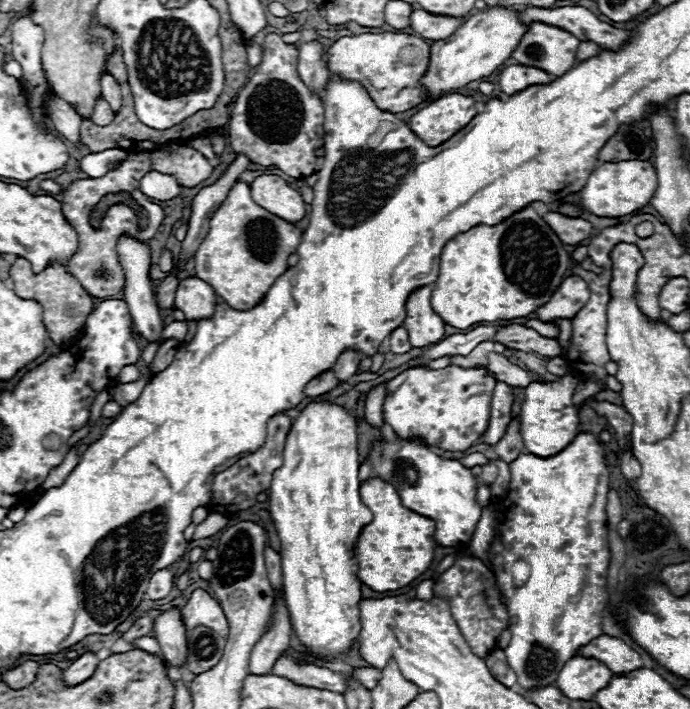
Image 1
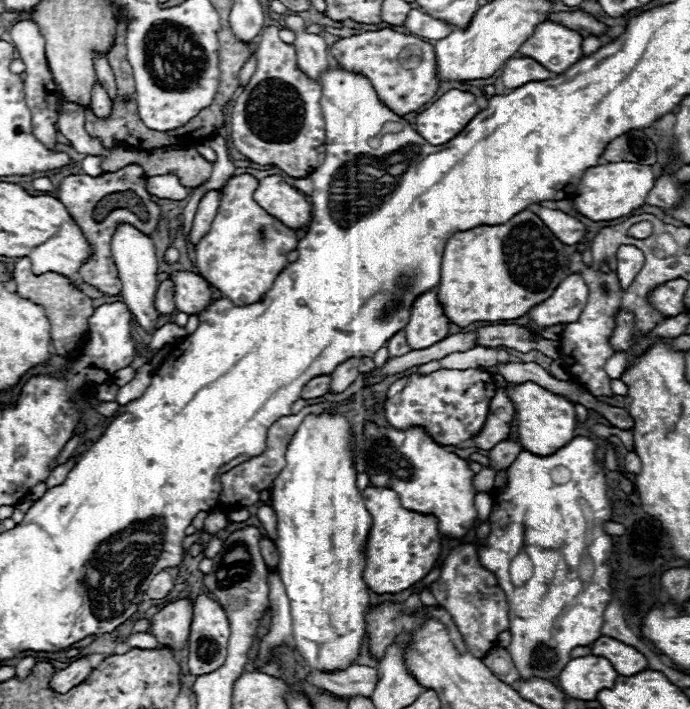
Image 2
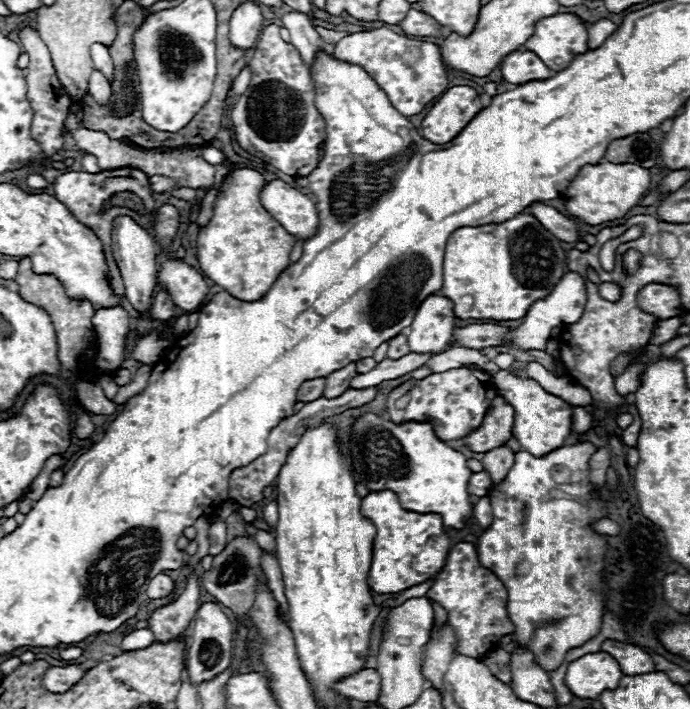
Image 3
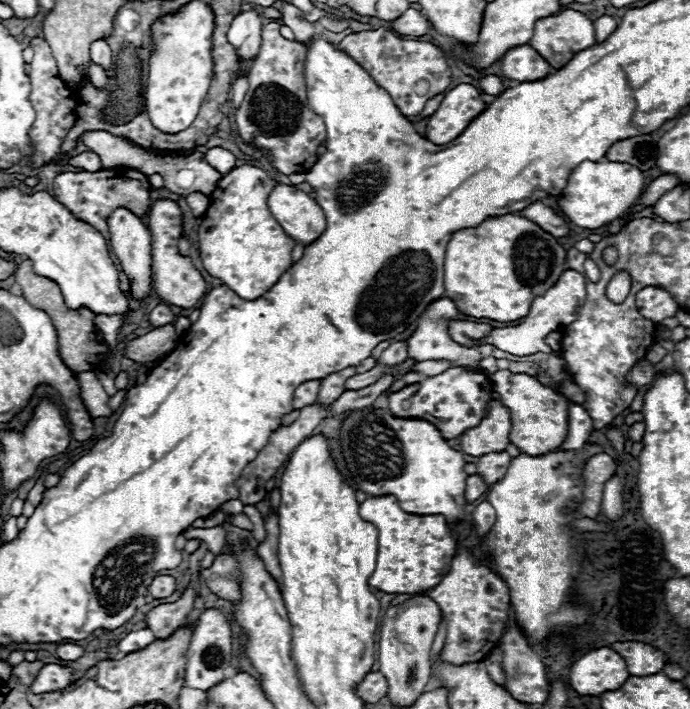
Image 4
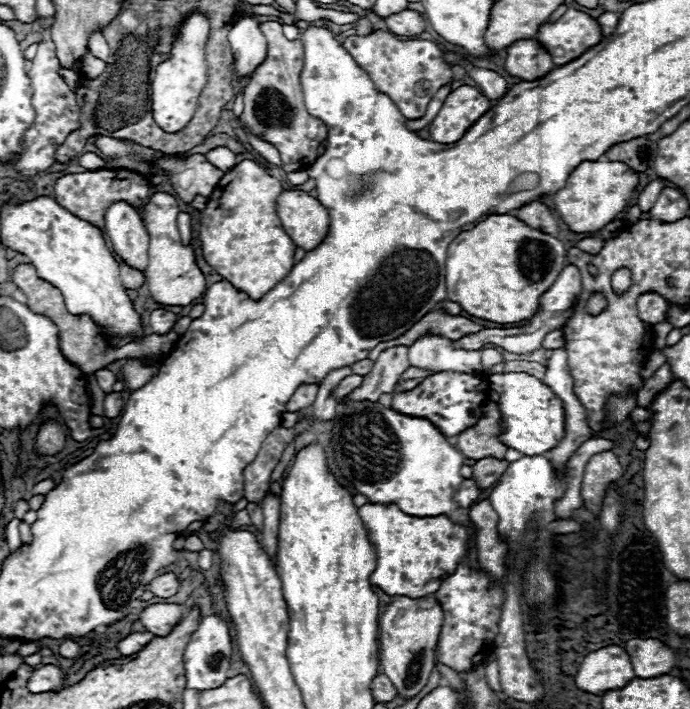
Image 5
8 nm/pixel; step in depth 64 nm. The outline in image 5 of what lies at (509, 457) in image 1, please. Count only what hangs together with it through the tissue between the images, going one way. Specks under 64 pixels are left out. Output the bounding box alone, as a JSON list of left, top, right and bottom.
[472,458,508,490]

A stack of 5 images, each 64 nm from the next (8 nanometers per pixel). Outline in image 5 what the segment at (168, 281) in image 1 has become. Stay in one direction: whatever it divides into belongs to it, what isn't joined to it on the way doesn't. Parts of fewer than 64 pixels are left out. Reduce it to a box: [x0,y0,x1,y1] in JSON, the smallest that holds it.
[150,310,178,334]

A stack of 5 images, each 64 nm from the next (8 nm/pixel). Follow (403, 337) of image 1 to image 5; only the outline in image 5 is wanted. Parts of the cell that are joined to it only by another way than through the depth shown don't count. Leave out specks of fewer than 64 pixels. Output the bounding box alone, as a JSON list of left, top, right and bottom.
[346,346,408,402]

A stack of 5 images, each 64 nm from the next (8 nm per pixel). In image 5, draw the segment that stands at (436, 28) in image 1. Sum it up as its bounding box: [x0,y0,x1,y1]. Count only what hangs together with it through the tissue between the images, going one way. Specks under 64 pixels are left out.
[384,10,426,36]

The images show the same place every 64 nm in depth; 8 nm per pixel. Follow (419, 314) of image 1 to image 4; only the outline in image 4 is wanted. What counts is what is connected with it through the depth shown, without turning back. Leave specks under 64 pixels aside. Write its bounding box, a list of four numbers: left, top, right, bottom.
[408,298,482,370]

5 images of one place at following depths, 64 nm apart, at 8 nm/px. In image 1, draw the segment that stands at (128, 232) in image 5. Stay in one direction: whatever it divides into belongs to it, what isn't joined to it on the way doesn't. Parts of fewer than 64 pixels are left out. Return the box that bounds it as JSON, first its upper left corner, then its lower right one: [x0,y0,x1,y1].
[116,234,164,342]

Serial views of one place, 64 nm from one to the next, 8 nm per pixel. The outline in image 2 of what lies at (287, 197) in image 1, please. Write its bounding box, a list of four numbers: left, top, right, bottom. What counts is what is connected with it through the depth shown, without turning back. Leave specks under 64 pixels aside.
[254,176,312,230]

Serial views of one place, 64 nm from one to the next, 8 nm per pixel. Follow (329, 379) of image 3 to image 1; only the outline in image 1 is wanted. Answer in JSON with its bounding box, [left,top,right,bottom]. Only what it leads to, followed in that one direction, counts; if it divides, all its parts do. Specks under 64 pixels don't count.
[334,352,364,384]

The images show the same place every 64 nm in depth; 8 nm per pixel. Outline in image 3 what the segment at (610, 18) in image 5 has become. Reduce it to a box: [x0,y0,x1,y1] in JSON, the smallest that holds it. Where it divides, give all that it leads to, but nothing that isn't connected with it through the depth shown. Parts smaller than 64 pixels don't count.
[588,18,618,50]

